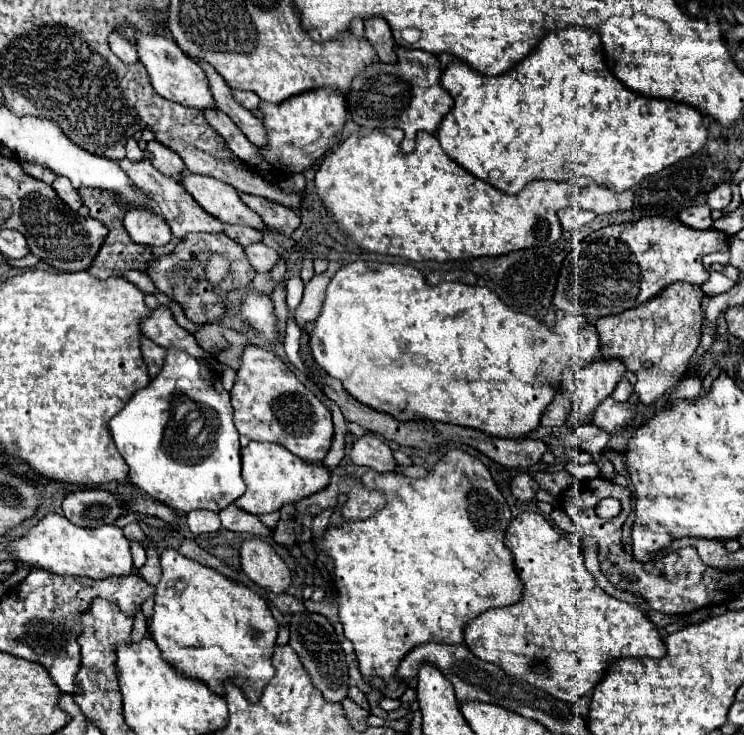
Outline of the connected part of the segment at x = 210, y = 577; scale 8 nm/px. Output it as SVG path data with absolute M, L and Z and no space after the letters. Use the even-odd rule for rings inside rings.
M168 548L160 554L160 568L162 578L156 584L154 614L148 620L148 634L160 648L164 660L174 664L180 672L186 672L186 676L204 680L218 694L224 692L224 682L232 678L244 688L250 702L258 700L264 684L274 678L272 650L278 634L278 622L274 620L266 600L252 592L246 584L240 584L210 566L190 560L174 548Z

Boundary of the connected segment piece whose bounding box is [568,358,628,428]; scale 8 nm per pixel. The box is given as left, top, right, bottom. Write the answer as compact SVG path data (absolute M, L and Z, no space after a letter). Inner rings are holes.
M598 358L592 364L576 370L568 428L588 424L590 412L594 412L598 400L602 400L602 396L610 396L626 372L626 366L622 366L618 358Z

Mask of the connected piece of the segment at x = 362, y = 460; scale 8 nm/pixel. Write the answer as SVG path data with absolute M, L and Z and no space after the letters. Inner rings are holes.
M372 434L360 436L354 442L350 458L354 464L368 466L376 472L388 472L388 470L394 470L394 466L396 466L394 458L392 458L392 450L388 448L388 444L382 438L372 436Z

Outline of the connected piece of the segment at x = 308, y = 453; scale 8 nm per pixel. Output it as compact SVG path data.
M246 344L232 388L236 430L250 440L276 442L306 462L322 462L332 444L332 416L328 408L308 390L296 374L274 352Z

